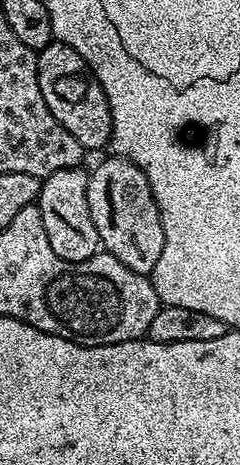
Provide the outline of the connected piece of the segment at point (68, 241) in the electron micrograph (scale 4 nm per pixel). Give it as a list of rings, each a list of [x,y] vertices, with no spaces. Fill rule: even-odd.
[[[83,167],[58,170],[54,174],[43,177],[38,197],[38,207],[42,214],[42,226],[46,226],[46,238],[50,238],[50,246],[58,258],[71,264],[82,262],[86,258],[95,256],[101,251],[100,235],[90,218],[90,206],[86,202],[86,186],[88,185],[88,172]]]

